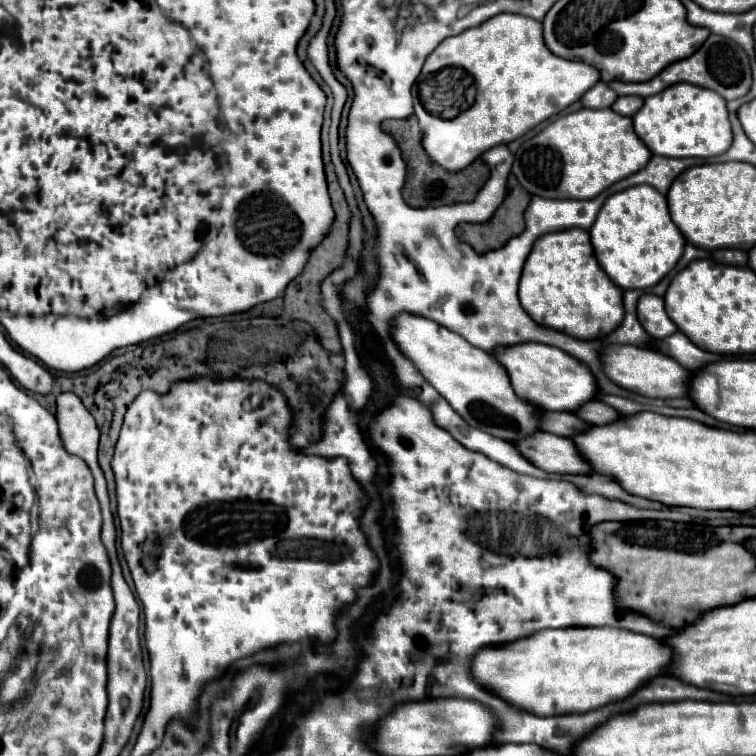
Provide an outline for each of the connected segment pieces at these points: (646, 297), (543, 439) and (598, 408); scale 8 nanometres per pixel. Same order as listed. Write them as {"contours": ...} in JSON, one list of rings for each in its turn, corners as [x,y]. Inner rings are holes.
{"contours":[[[[643,294],[639,298],[637,316],[641,326],[647,330],[651,338],[667,338],[673,332],[677,332],[677,326],[671,322],[671,318],[665,312],[663,298],[655,294]]],[[[537,432],[531,438],[515,442],[517,448],[529,458],[535,466],[547,472],[563,474],[591,474],[591,464],[579,454],[571,438],[563,438],[549,432]]],[[[599,400],[585,404],[585,406],[579,408],[575,414],[577,414],[579,418],[583,418],[583,420],[595,424],[595,426],[611,424],[611,422],[617,422],[617,420],[621,418],[621,412],[619,412],[619,410],[607,406],[605,402],[599,402]]]]}

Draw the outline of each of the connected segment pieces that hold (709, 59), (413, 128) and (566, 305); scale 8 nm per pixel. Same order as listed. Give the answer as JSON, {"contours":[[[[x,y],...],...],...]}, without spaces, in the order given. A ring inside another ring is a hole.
{"contours":[[[[711,34],[705,44],[689,58],[679,60],[671,66],[667,66],[661,74],[657,74],[655,78],[647,80],[647,82],[637,82],[637,84],[623,84],[623,82],[611,82],[609,86],[619,94],[619,96],[627,96],[627,94],[635,94],[641,98],[647,98],[651,94],[659,94],[661,90],[665,90],[667,86],[679,84],[679,82],[689,82],[695,86],[705,86],[713,92],[717,92],[719,96],[723,96],[727,102],[729,100],[737,100],[741,96],[745,96],[751,88],[751,68],[749,68],[749,58],[747,54],[729,38]]],[[[409,116],[405,120],[385,120],[383,130],[387,134],[391,134],[391,138],[395,138],[395,142],[397,142],[401,154],[403,154],[403,160],[407,164],[407,182],[405,182],[405,188],[403,188],[403,198],[409,206],[423,208],[423,206],[443,206],[443,204],[471,202],[489,178],[489,168],[481,158],[475,160],[471,166],[467,166],[465,170],[461,170],[457,174],[447,172],[439,164],[431,162],[425,156],[425,150],[421,146],[421,130],[419,130],[419,124],[417,124],[415,116]],[[407,186],[409,186],[409,196],[407,196]]],[[[569,228],[539,238],[523,266],[519,284],[523,310],[541,326],[553,328],[577,340],[605,338],[625,316],[623,290],[619,290],[595,260],[589,234],[581,228]]]]}

